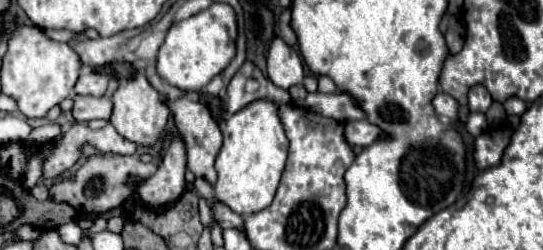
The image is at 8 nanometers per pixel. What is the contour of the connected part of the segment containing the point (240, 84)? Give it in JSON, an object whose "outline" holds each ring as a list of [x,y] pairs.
{"outline":[[[244,63],[236,75],[228,83],[228,99],[226,99],[226,111],[234,115],[248,103],[256,99],[268,99],[276,103],[288,103],[290,95],[288,91],[272,85],[268,77],[260,73],[260,69],[252,63]]]}

